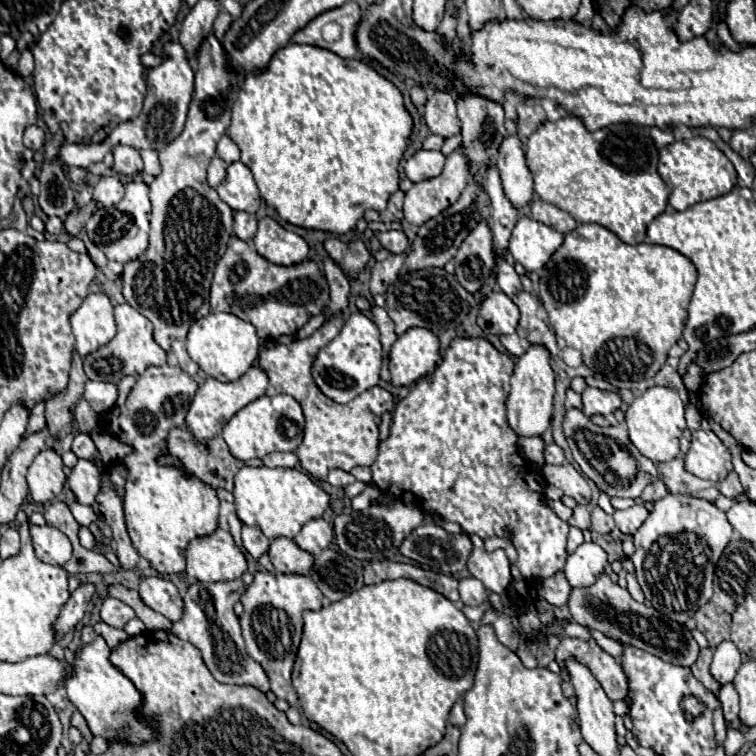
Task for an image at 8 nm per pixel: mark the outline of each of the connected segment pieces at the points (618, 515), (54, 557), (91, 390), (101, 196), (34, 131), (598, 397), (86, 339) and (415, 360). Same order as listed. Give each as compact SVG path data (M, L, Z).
M636 501L636 505L632 505L630 509L614 511L614 521L624 535L634 535L640 529L640 525L646 521L646 517L648 509L644 507L642 501Z
M32 525L30 535L32 535L34 551L40 561L50 563L50 565L60 565L60 567L70 561L72 545L70 545L68 537L62 531L58 531L56 527Z
M88 381L86 391L84 391L86 401L96 413L106 413L114 407L114 401L118 397L118 389L112 383L102 383L102 381Z
M104 175L94 187L94 201L108 207L116 205L124 197L124 183L118 175Z
M30 125L26 131L24 131L24 145L32 151L42 151L44 147L44 139L46 139L46 133L44 129L40 129L38 125Z
M586 387L582 393L582 403L584 403L584 415L592 417L596 413L600 415L610 415L616 409L620 409L622 399L616 391L600 391L596 387Z
M90 293L76 313L70 317L72 333L76 337L76 351L80 357L94 353L116 335L112 303L102 293Z
M410 329L398 337L388 355L390 383L404 387L434 371L440 359L440 343L428 329Z

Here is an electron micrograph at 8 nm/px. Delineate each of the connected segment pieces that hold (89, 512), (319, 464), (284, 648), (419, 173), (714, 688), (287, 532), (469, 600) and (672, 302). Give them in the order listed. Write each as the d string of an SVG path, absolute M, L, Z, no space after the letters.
M66 499L66 505L68 505L70 513L74 515L74 519L76 519L80 525L86 525L86 527L88 527L90 523L94 523L94 521L98 519L98 515L94 513L92 507L80 505L76 499Z
M336 315L334 319L326 321L314 335L292 341L288 345L262 349L258 355L258 367L268 375L266 395L272 397L272 391L282 391L286 395L292 395L302 405L306 427L304 427L304 441L296 449L296 455L300 459L302 469L316 479L326 479L328 471L334 467L350 471L356 465L372 465L372 461L376 461L380 445L378 427L382 423L382 415L390 411L390 407L394 407L392 395L382 387L372 387L354 397L350 403L338 405L332 399L324 397L324 393L312 381L310 367L316 353L338 335L342 325L344 325L342 317Z
M256 573L252 585L240 597L240 603L244 605L240 623L242 623L242 635L246 641L248 655L264 667L274 695L278 699L288 701L294 707L298 697L292 687L290 675L292 675L294 659L302 637L302 625L304 625L302 613L306 609L318 611L324 603L324 595L308 575Z
M420 149L406 161L404 171L412 183L420 183L420 181L438 177L444 169L444 161L446 161L446 157L442 155L442 151Z
M700 655L692 666L691 671L698 681L702 681L707 689L716 694L721 685L710 675L710 663L712 663L712 655Z
M242 467L234 477L234 485L234 505L240 521L258 527L268 539L296 537L302 525L320 519L330 503L328 493L300 469Z
M464 577L464 579L460 579L460 597L462 597L464 605L476 607L476 605L486 603L488 593L486 593L486 587L482 585L482 581L478 581L476 577Z
M582 223L582 225L578 225L574 231L570 231L564 237L562 247L550 257L550 261L540 271L538 295L542 295L542 305L548 311L548 319L550 319L552 329L556 331L558 337L562 337L566 341L568 347L574 347L574 349L578 349L582 353L582 359L584 359L586 367L590 367L594 373L604 375L606 379L640 381L640 379L650 379L650 377L654 377L658 373L658 369L664 365L664 361L668 357L668 349L682 337L684 323L686 323L686 317L688 317L688 305L690 305L694 283L696 283L696 267L682 253L678 253L678 251L674 251L670 247L664 247L664 245L648 245L648 243L626 245L624 241L620 241L616 237L616 233L612 233L606 227L596 225L596 223Z

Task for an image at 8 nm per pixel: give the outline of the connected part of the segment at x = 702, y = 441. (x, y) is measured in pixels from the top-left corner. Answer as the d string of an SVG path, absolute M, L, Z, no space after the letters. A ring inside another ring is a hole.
M698 429L692 433L692 443L684 461L692 475L714 483L724 481L732 471L732 461L726 445L710 429Z

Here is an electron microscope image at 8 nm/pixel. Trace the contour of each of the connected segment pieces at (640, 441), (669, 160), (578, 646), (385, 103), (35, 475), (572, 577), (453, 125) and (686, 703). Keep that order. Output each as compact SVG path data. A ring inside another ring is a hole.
M650 387L644 395L640 395L630 403L626 411L626 423L630 441L644 457L652 459L654 463L666 463L680 455L678 439L686 429L686 419L684 419L684 403L676 391L668 387Z
M685 125L674 126L672 131L675 141L660 151L658 173L672 191L668 203L676 211L684 211L690 205L696 205L700 201L716 199L716 197L720 197L724 193L730 193L736 187L738 175L736 175L734 165L710 139L693 137L692 130ZM689 139L690 141L680 141Z
M562 637L560 645L556 649L556 663L560 665L564 677L566 677L568 659L574 659L574 661L580 661L582 665L586 665L612 701L626 699L628 677L626 677L622 665L612 655L608 655L592 637L588 641L574 639L574 637Z
M290 43L286 47L282 47L280 51L274 53L270 65L266 67L264 73L260 75L248 75L244 79L244 85L238 91L238 97L232 103L232 123L228 127L230 139L240 147L242 157L240 161L246 163L256 179L256 185L260 189L262 199L272 205L278 215L298 227L304 229L318 229L318 231L328 231L328 233L336 233L336 235L344 235L348 231L352 231L358 223L358 219L364 217L364 211L368 209L376 209L376 211L384 211L388 197L398 191L398 181L400 181L400 173L398 173L398 165L400 159L408 147L408 139L412 135L414 123L410 113L404 107L404 97L398 91L398 87L388 81L386 77L382 77L372 65L358 61L358 59L342 59L340 55L322 49L322 47L314 47L314 45L298 45L298 43Z
M52 449L40 451L32 467L28 469L26 481L30 487L30 495L36 503L46 503L56 499L62 493L66 481L60 455Z
M582 543L574 553L568 555L564 565L564 575L572 587L592 585L596 577L604 571L608 559L600 545L596 543Z
M434 91L434 95L426 101L426 113L424 113L426 125L432 133L448 139L456 133L460 133L460 119L456 115L456 101L450 93Z
M694 695L682 697L680 707L682 707L682 713L686 715L686 721L694 721L696 717L700 717L700 713L704 713L704 703Z

